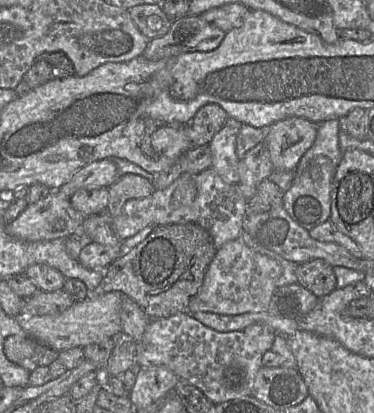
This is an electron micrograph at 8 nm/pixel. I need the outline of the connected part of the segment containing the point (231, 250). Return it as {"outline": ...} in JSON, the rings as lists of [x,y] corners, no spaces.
{"outline":[[[240,235],[216,250],[205,272],[203,283],[187,306],[186,312],[221,315],[267,312],[281,273],[282,267],[276,260],[246,245]]]}

